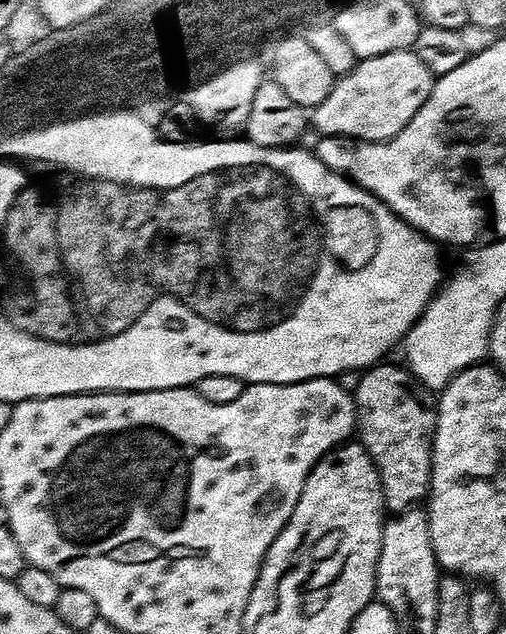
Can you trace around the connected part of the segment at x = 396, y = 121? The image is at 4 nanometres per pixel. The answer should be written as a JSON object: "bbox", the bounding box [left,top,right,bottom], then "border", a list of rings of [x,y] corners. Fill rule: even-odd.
{"bbox":[311,48,434,140],"border":[[[412,48],[390,50],[386,54],[357,59],[356,64],[345,76],[335,77],[330,94],[322,98],[318,107],[311,109],[311,127],[321,136],[353,136],[355,140],[388,140],[394,134],[398,134],[398,130],[402,130],[402,126],[406,126],[406,122],[410,122],[410,118],[414,118],[418,110],[422,110],[422,102],[430,98],[433,83],[434,77],[430,66],[426,66],[426,62],[422,62],[422,58],[418,58],[418,54]]]}

